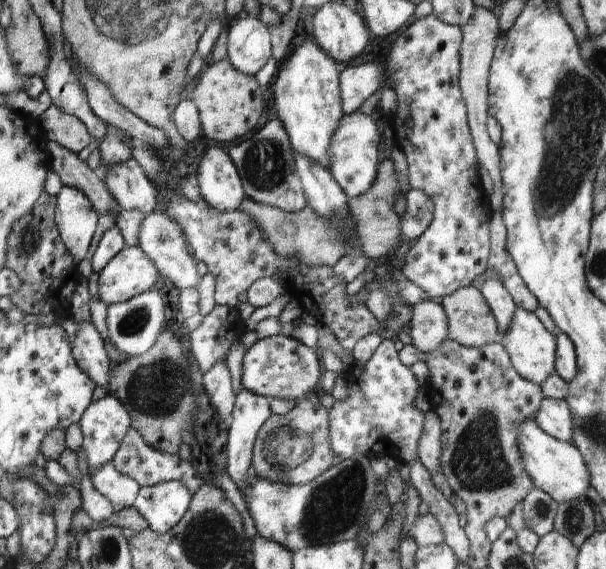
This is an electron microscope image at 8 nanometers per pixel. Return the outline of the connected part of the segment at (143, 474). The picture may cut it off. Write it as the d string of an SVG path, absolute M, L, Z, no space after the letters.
M131 426L127 434L123 437L119 450L113 457L112 464L117 471L135 480L140 487L150 487L160 482L179 481L190 492L194 493L203 484L203 479L198 475L195 464L182 460L179 458L179 455L162 453L151 448L140 435L140 432Z

